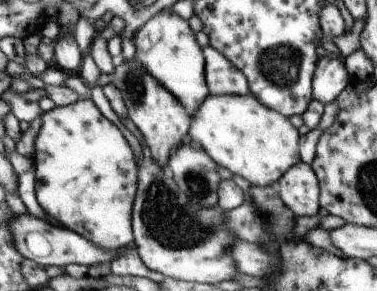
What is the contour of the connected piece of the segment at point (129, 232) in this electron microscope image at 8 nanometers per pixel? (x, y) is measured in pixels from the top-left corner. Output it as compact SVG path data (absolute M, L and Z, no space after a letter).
M80 98L74 104L44 112L34 144L35 195L46 215L104 250L129 247L134 240L132 211L138 188L138 166L120 128L104 117L92 100Z

